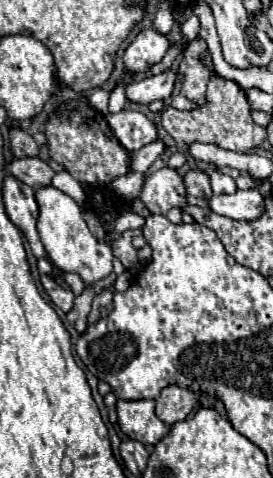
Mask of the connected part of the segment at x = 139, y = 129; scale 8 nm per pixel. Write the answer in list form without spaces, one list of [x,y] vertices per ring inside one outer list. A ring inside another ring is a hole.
[[[122,110],[118,114],[106,114],[106,122],[112,134],[128,150],[138,150],[158,138],[156,126],[138,110]]]

